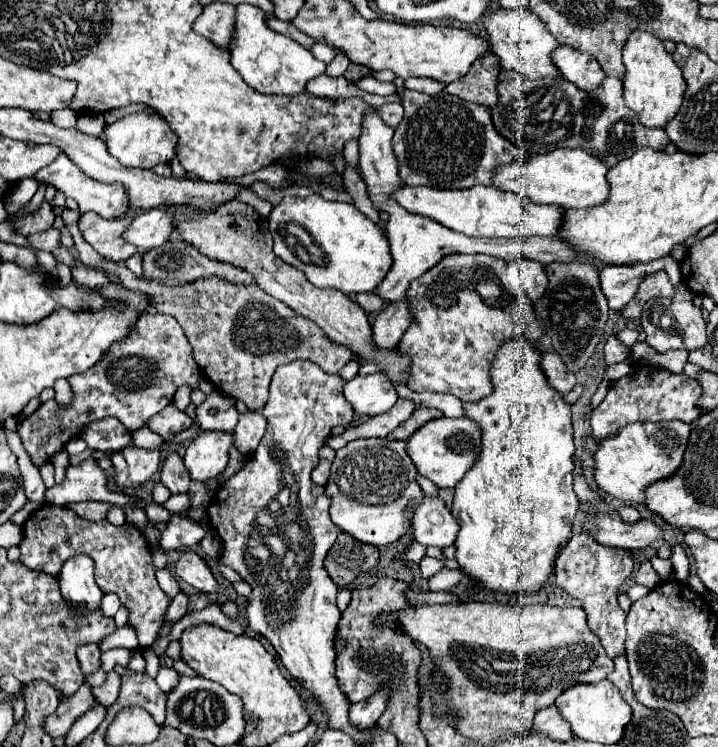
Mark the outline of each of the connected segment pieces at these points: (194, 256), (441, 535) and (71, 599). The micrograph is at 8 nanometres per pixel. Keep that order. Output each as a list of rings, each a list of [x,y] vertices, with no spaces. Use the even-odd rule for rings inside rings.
[[[171,239],[161,247],[149,249],[143,255],[143,277],[145,279],[155,279],[155,281],[171,281],[171,279],[179,279],[179,281],[197,281],[201,277],[211,277],[211,275],[219,275],[219,277],[227,277],[229,281],[235,283],[243,283],[249,285],[253,281],[253,277],[249,273],[243,273],[239,269],[235,269],[233,265],[225,265],[219,261],[213,261],[209,257],[205,257],[203,253],[199,253],[191,243],[183,241],[183,239]]]
[[[423,495],[421,501],[409,501],[407,509],[413,513],[411,515],[411,529],[415,541],[423,545],[435,545],[435,547],[447,547],[453,545],[459,523],[447,509],[445,501],[435,495]]]
[[[81,553],[67,559],[57,579],[59,579],[61,595],[71,609],[85,603],[85,607],[77,613],[77,617],[85,617],[93,613],[95,609],[99,609],[103,593],[97,587],[95,577],[93,577],[93,559],[89,555]]]

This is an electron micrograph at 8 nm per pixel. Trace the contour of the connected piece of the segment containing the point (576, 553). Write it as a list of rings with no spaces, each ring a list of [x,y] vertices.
[[[573,535],[561,549],[555,561],[557,587],[567,591],[571,597],[579,599],[583,611],[587,613],[587,625],[599,637],[605,653],[617,657],[625,649],[625,613],[617,605],[619,587],[627,581],[633,571],[633,557],[623,549],[607,549],[595,545],[587,535]]]

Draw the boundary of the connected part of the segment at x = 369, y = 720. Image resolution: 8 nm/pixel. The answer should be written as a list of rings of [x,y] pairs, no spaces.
[[[383,687],[375,695],[371,695],[367,701],[351,705],[351,723],[359,725],[359,729],[375,727],[377,719],[387,709],[387,701],[389,701],[389,691],[387,687]]]

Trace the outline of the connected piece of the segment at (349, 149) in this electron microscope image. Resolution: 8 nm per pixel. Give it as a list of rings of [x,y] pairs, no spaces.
[[[351,139],[345,143],[343,147],[343,155],[345,155],[345,163],[357,167],[357,159],[359,159],[359,143],[357,139]]]

